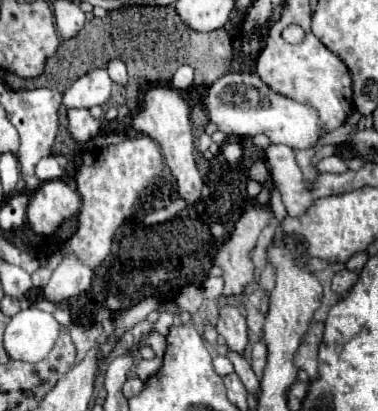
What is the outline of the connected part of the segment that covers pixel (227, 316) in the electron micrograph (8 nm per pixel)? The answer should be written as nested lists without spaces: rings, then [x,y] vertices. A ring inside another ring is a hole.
[[[225,306],[221,310],[217,332],[227,340],[227,346],[231,352],[237,352],[243,356],[243,352],[247,350],[247,324],[243,314],[237,308]]]

